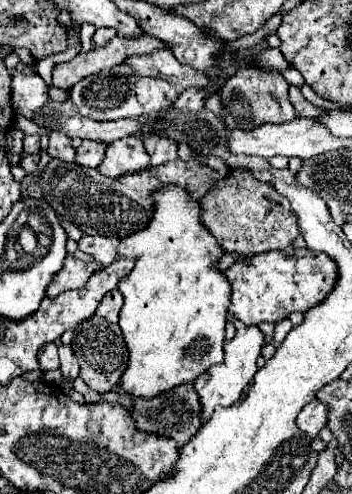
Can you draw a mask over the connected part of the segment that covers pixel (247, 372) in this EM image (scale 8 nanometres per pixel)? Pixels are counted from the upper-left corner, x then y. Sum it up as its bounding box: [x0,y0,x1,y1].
[194,320,264,424]

